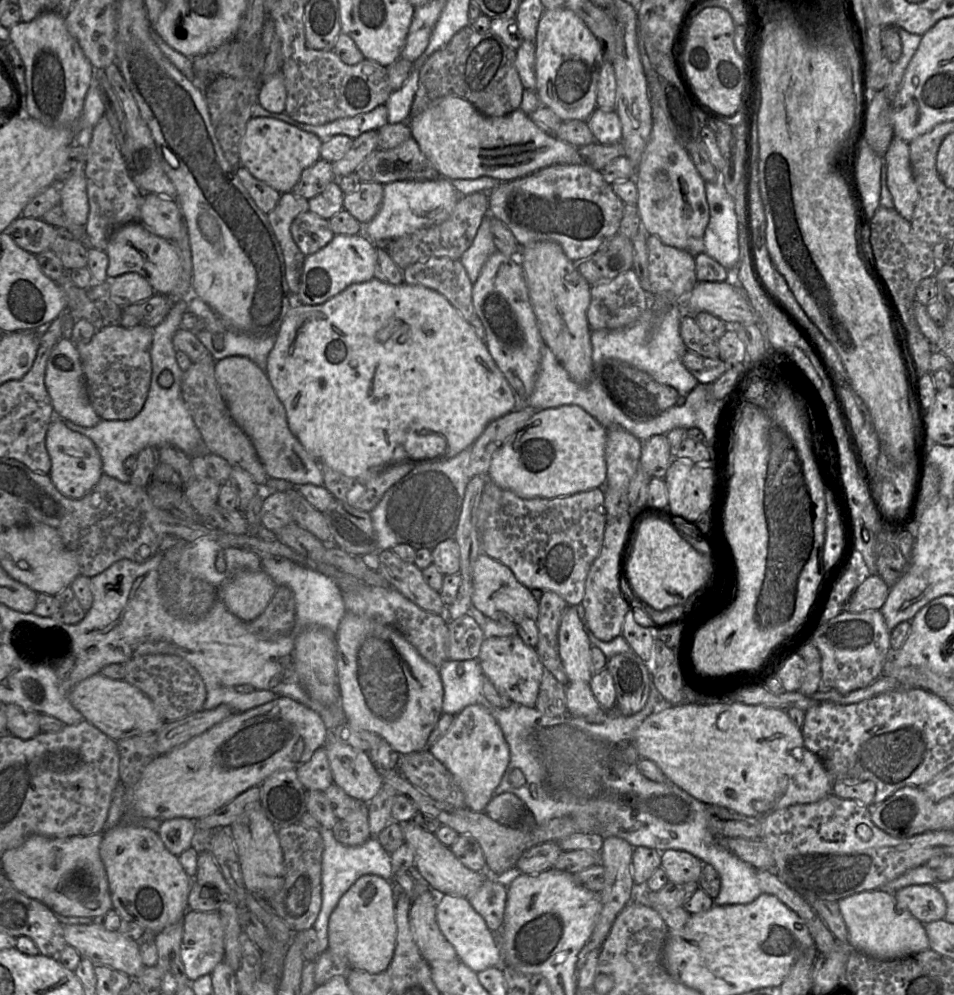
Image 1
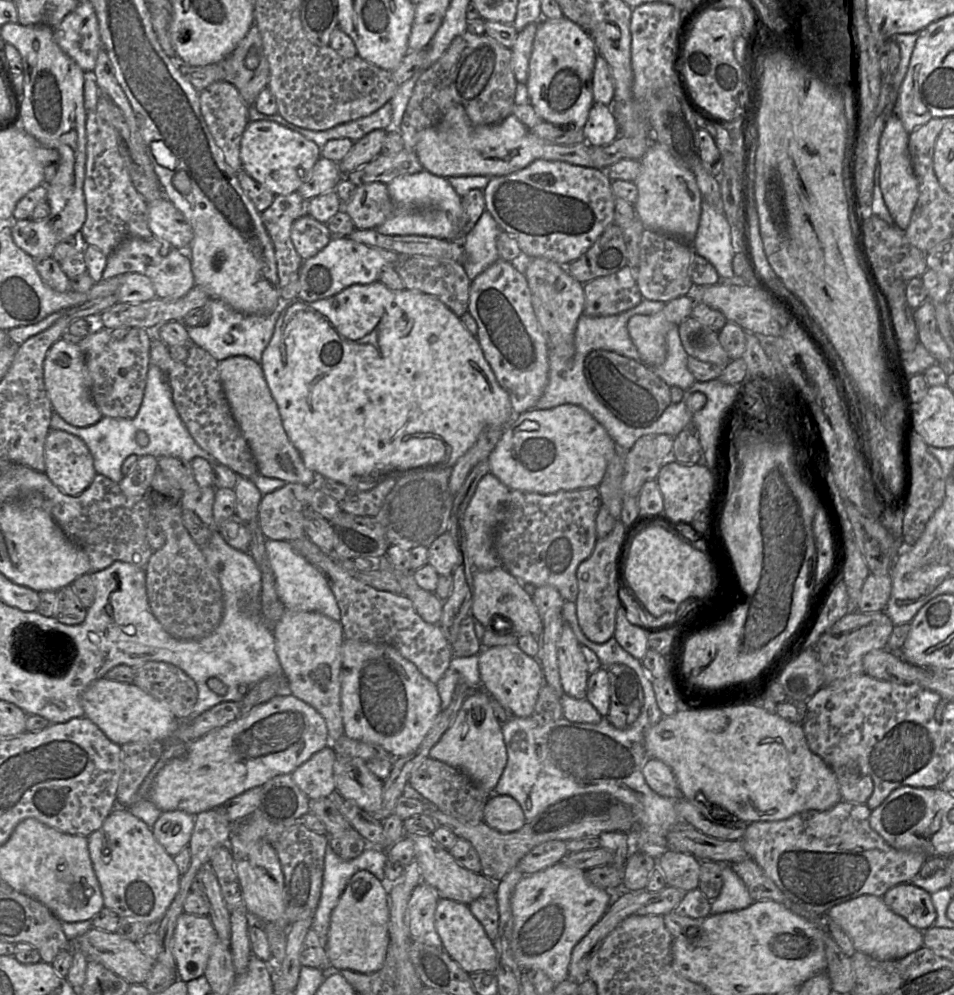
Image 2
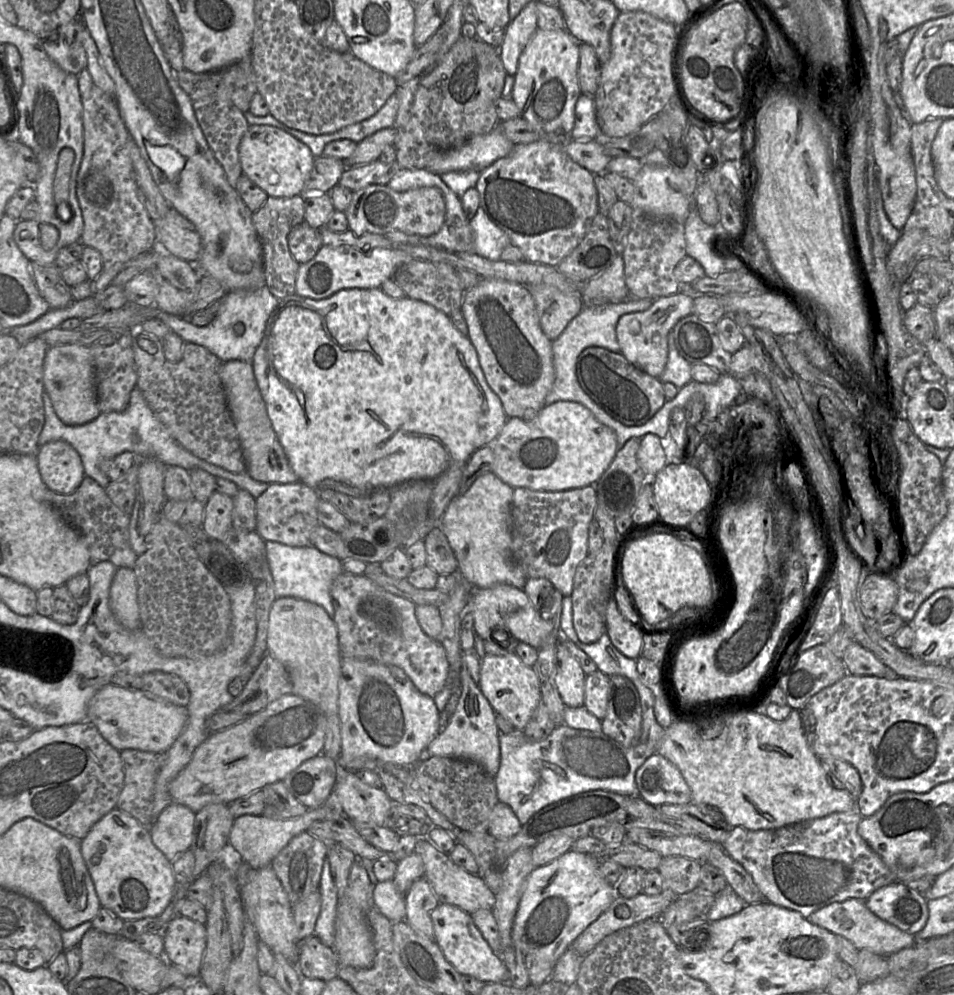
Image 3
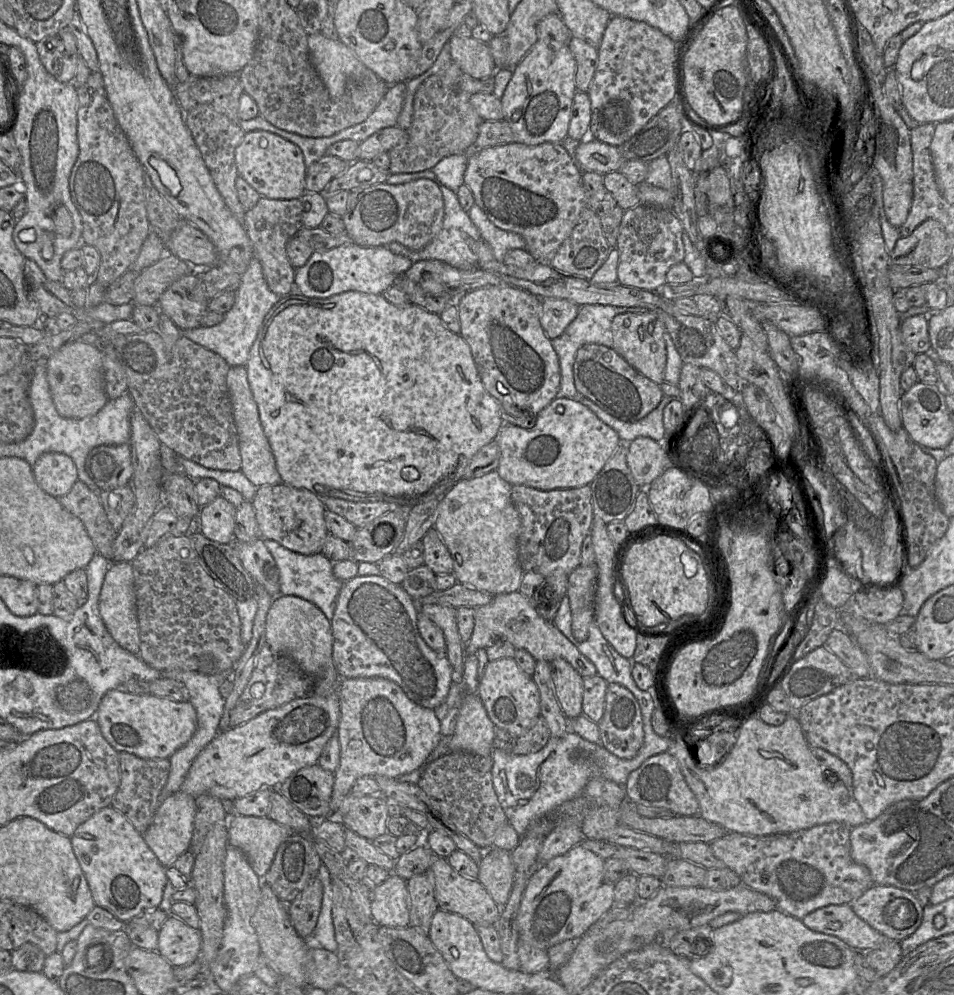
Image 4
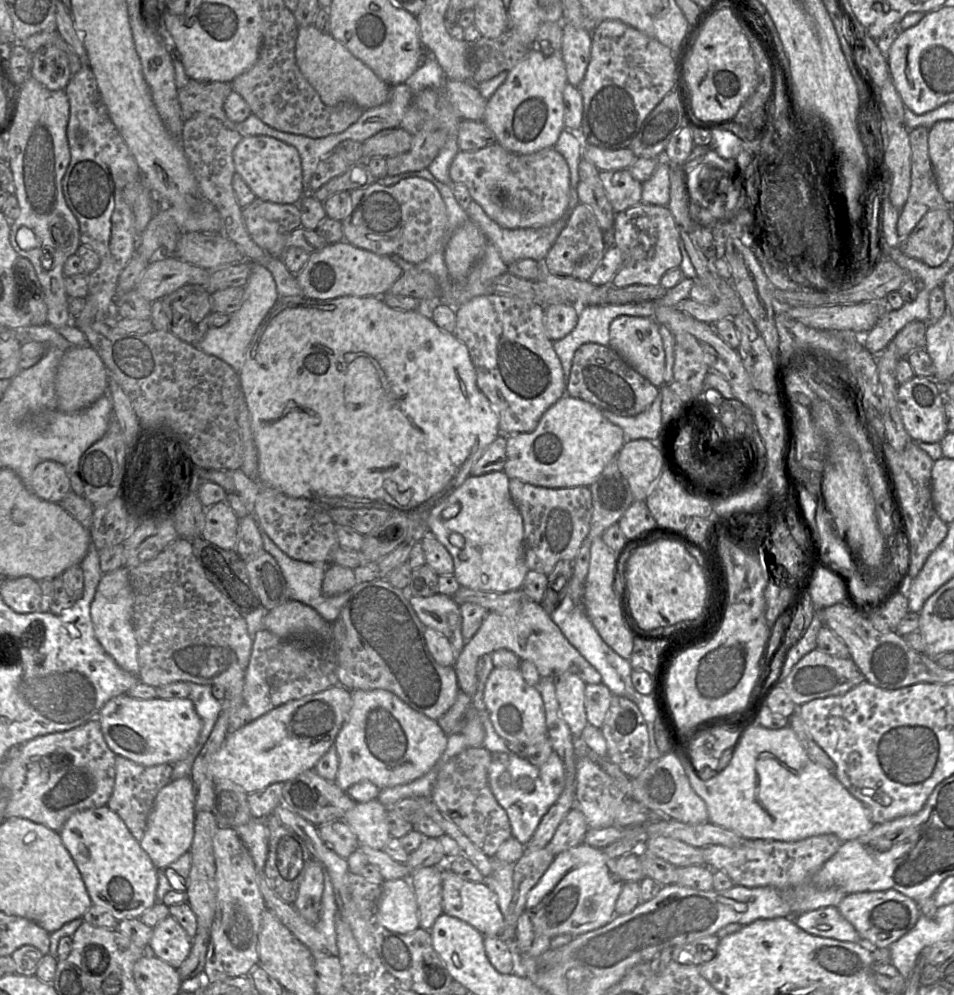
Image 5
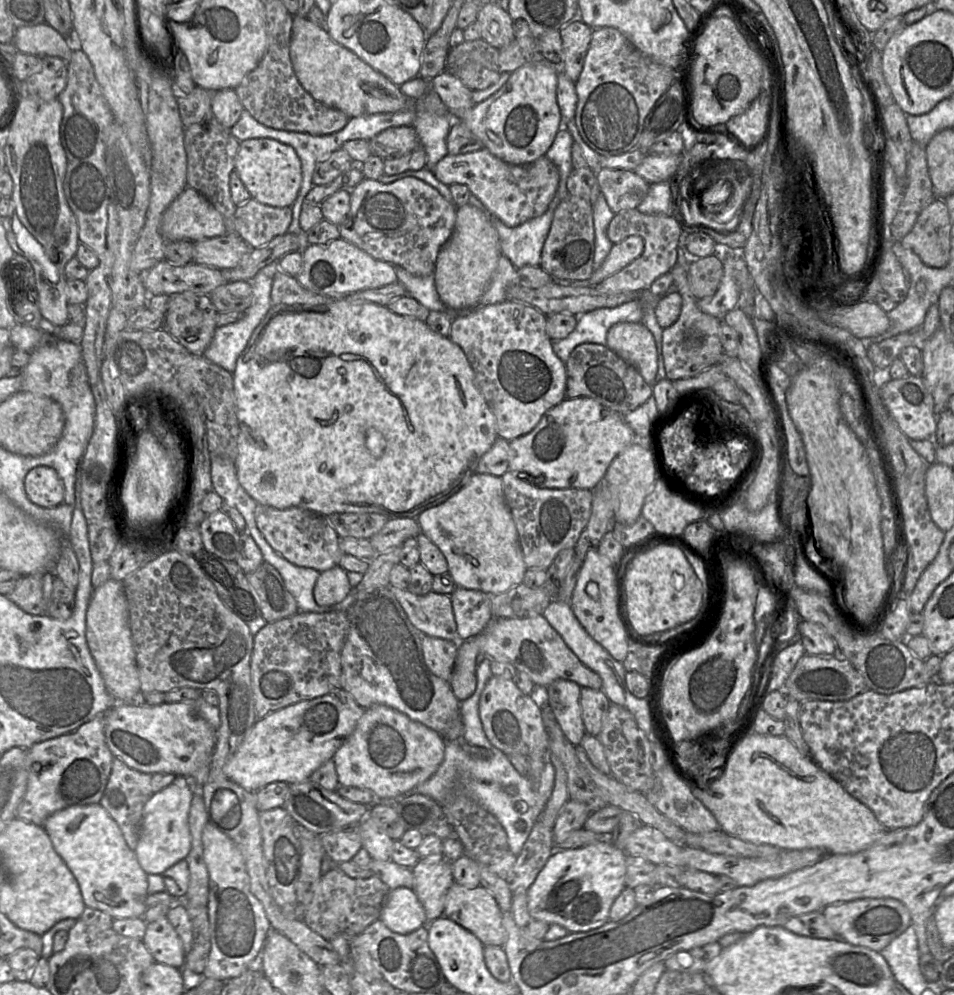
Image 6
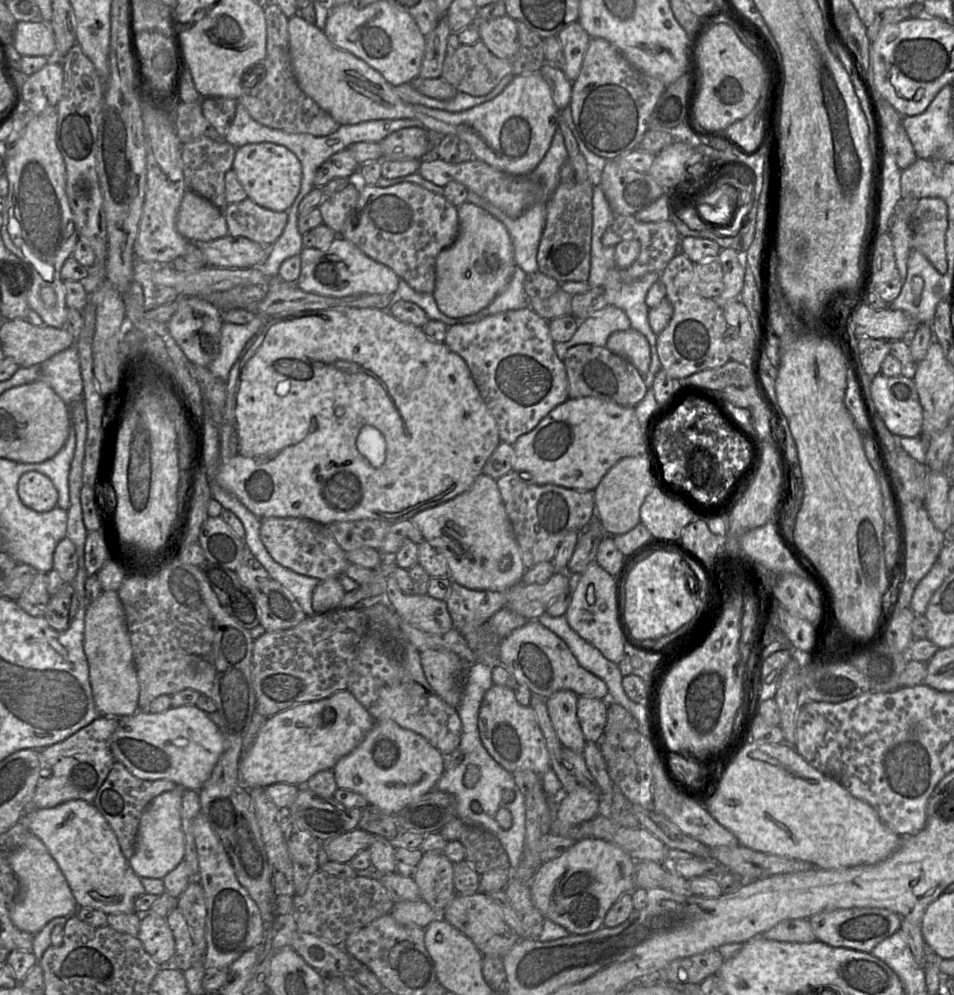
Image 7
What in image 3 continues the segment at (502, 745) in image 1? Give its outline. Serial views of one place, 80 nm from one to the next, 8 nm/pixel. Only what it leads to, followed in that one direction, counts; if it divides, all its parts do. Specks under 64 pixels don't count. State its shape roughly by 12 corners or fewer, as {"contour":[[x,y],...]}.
{"contour":[[469,675],[453,715],[423,758],[500,766],[495,711]]}

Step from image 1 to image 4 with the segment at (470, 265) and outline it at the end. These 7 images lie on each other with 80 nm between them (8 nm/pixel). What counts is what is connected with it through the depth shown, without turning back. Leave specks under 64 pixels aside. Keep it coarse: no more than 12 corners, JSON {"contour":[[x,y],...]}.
{"contour":[[476,203],[467,213],[496,261],[525,249],[520,235],[495,226]]}

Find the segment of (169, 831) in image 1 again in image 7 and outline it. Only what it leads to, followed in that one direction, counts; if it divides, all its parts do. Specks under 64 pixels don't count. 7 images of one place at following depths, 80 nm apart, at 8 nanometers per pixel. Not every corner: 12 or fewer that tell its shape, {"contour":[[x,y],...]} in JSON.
{"contour":[[184,789],[155,797],[142,814],[140,878],[163,879],[185,857]]}

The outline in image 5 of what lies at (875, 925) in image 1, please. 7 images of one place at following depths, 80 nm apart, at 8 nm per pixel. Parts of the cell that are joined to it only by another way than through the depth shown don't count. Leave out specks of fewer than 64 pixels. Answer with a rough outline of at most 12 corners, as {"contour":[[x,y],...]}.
{"contour":[[825,907],[793,917],[805,932],[864,945],[854,926]]}

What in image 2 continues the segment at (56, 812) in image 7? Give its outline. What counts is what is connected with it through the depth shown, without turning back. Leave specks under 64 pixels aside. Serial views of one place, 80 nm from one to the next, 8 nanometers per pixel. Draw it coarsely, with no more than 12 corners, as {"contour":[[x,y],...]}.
{"contour":[[115,807],[88,836],[104,907],[162,919],[181,874],[152,829]]}

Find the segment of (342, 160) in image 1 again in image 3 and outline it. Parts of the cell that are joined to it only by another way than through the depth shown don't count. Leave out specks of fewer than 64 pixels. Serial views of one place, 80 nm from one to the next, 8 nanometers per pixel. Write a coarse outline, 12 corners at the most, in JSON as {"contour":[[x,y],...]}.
{"contour":[[384,128],[359,142],[348,166],[370,163],[393,145],[398,130]]}

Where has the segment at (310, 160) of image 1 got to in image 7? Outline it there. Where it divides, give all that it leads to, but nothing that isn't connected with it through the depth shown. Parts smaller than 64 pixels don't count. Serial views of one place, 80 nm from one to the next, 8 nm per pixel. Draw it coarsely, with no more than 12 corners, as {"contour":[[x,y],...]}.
{"contour":[[274,143],[237,148],[232,170],[249,199],[286,212],[301,162]]}

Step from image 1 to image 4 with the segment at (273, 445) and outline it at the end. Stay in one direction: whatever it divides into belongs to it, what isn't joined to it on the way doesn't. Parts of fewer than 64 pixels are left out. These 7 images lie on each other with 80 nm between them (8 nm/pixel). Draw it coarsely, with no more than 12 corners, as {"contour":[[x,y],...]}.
{"contour":[[245,366],[226,384],[241,456],[256,487],[282,483]]}

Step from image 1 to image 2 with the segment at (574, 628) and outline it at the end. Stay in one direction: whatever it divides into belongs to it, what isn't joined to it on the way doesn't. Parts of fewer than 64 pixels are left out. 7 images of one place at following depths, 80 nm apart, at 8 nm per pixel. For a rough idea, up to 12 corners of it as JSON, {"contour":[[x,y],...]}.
{"contour":[[563,620],[557,661],[563,693],[586,698],[581,644]]}

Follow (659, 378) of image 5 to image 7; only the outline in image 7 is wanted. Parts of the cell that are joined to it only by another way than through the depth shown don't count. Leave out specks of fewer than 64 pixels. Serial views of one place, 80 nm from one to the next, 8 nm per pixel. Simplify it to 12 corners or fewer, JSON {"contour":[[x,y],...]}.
{"contour":[[613,332],[606,347],[630,361],[641,375],[651,363],[646,337]]}

